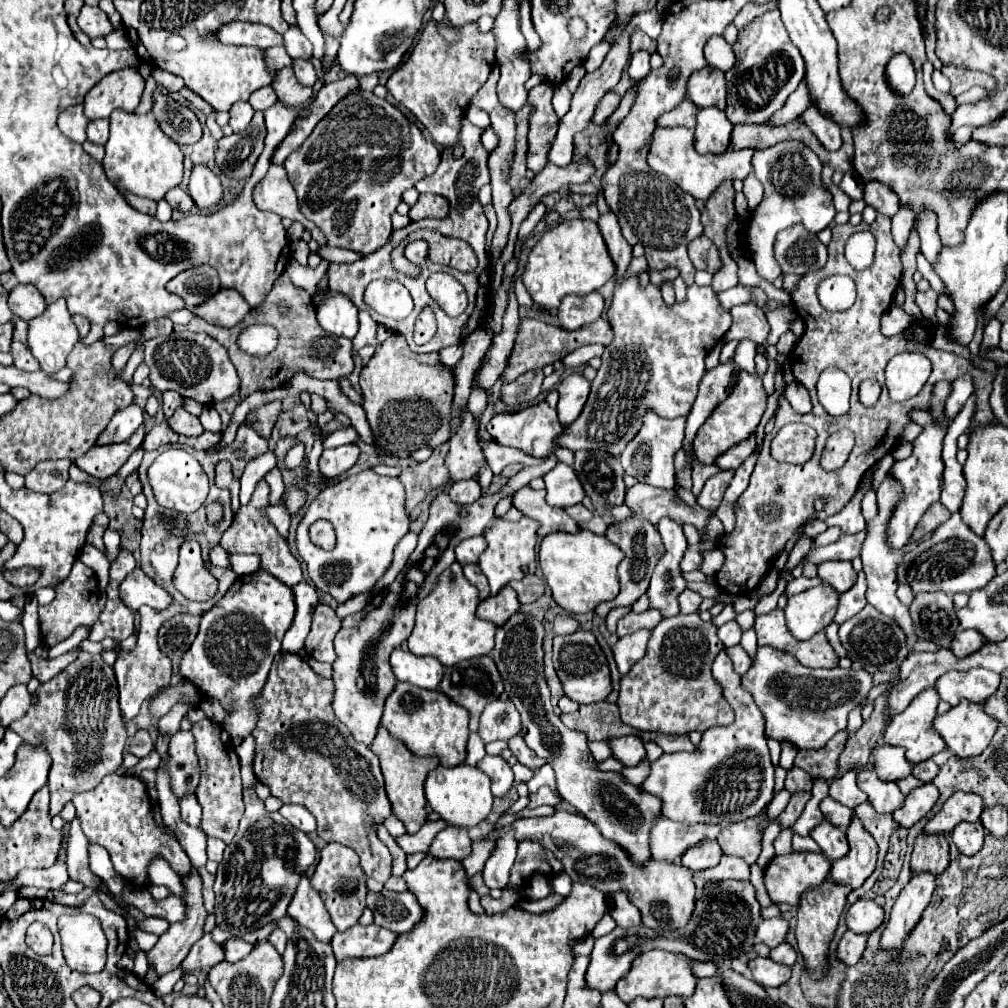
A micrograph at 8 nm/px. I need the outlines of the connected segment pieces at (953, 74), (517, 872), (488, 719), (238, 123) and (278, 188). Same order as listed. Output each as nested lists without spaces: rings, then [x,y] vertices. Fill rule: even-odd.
[[[942,66],[942,74],[952,82],[952,88],[950,88],[952,96],[958,96],[958,94],[966,92],[974,84],[984,86],[986,90],[996,88],[996,80],[988,74],[984,74],[984,72],[974,72],[974,70],[958,68],[958,66]]]
[[[520,842],[518,856],[512,866],[510,888],[520,888],[520,886],[528,884],[528,880],[534,872],[558,874],[560,870],[562,870],[562,864],[560,864],[560,860],[556,860],[556,856],[552,856],[552,852],[548,852],[540,844]]]
[[[494,700],[484,708],[480,716],[480,728],[478,734],[484,742],[494,742],[494,740],[510,740],[512,736],[520,734],[520,714],[512,700]],[[500,714],[506,714],[506,720],[498,720]]]
[[[240,102],[240,104],[232,106],[230,108],[230,126],[232,126],[232,130],[236,134],[242,132],[250,124],[252,116],[254,116],[254,110],[252,110],[252,106],[248,102]]]
[[[272,166],[268,170],[268,174],[260,180],[260,184],[256,184],[254,202],[260,210],[276,212],[282,218],[290,218],[294,222],[300,222],[310,230],[312,238],[317,241],[320,247],[327,245],[323,232],[300,214],[296,192],[286,176],[284,166]]]

